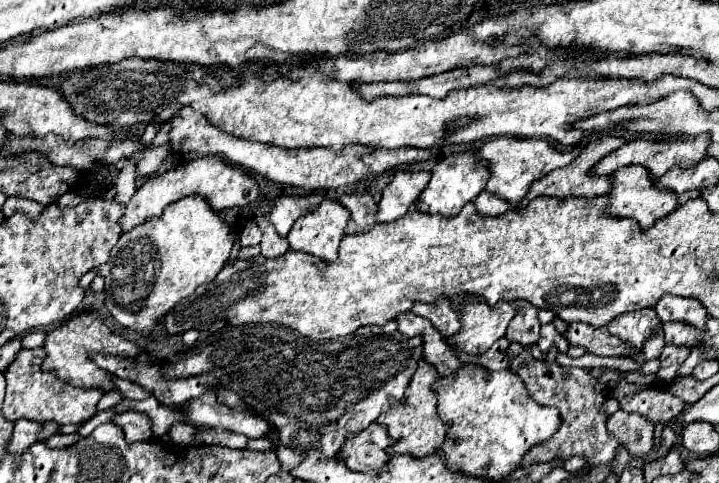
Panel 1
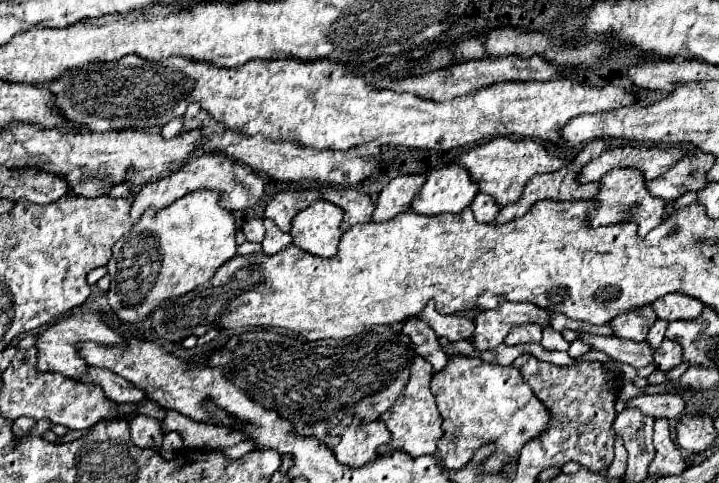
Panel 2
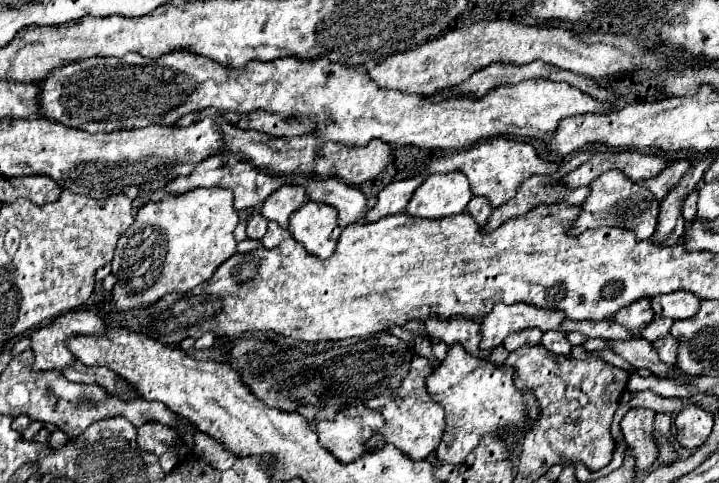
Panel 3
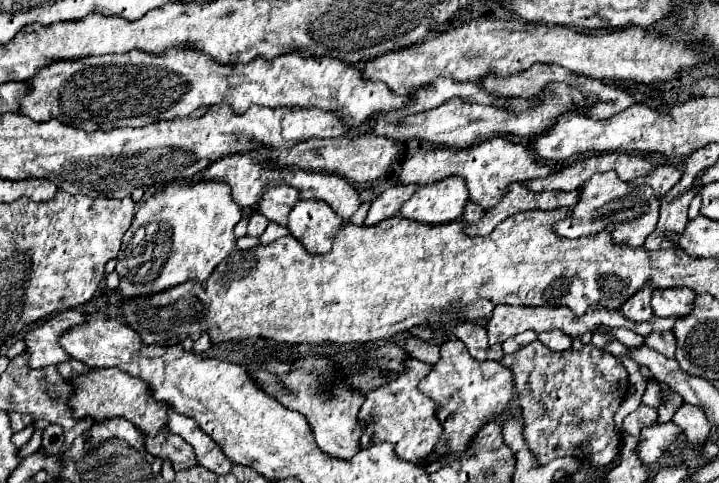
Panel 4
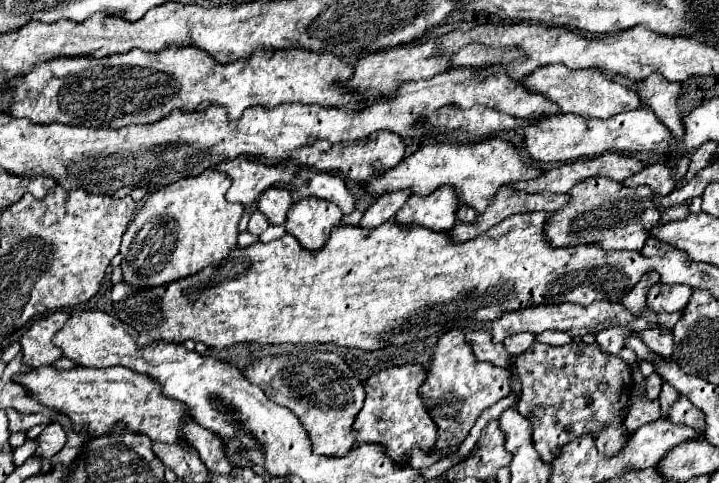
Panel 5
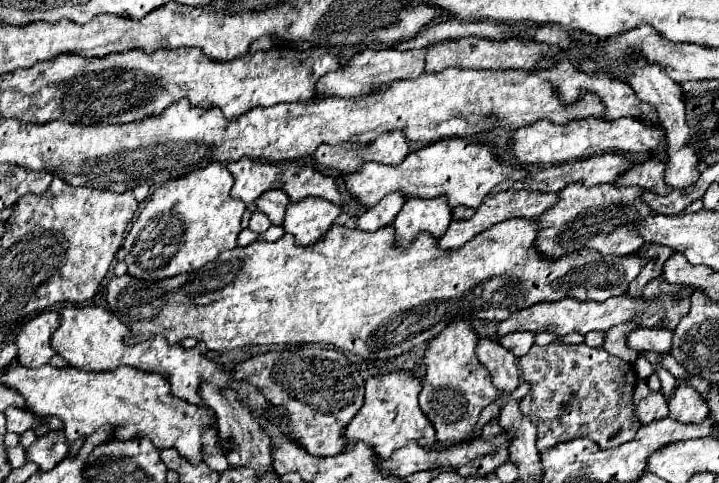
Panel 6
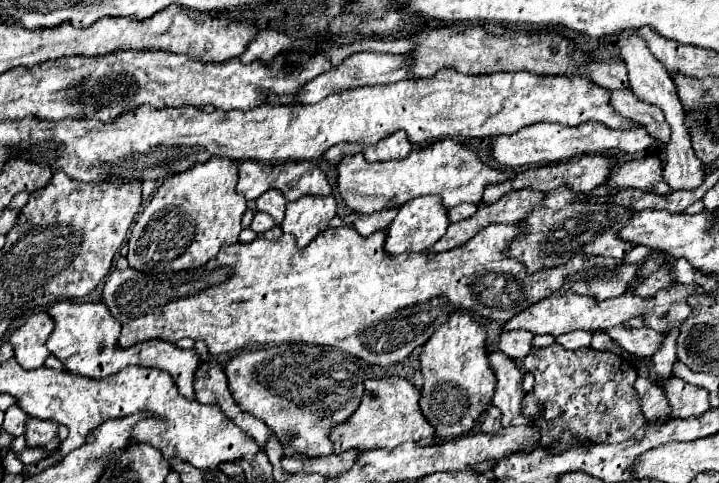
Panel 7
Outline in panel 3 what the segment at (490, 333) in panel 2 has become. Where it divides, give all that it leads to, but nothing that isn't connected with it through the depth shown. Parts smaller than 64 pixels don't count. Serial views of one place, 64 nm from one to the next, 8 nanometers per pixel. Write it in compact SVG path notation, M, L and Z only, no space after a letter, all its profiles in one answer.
M498 302L488 316L482 318L480 324L480 350L490 350L494 346L500 346L506 336L512 332L524 330L524 328L540 328L546 330L558 330L560 322L564 320L564 312L558 310L544 310L536 308L532 304L504 304Z

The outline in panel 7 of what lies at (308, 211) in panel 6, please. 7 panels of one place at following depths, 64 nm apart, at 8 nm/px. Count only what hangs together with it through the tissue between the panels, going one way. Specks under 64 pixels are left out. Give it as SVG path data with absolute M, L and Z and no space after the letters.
M304 196L296 202L288 202L280 228L294 234L296 246L304 248L328 228L330 220L336 216L336 208L334 196Z

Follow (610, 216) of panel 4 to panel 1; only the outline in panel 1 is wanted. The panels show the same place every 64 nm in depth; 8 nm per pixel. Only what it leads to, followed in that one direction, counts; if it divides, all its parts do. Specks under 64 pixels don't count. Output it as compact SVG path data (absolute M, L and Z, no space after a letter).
M628 166L614 172L614 186L608 194L610 204L606 212L612 216L634 218L644 230L648 230L660 216L666 216L678 208L678 196L674 192L664 192L664 188L656 188L656 180L650 178L648 170L640 166Z

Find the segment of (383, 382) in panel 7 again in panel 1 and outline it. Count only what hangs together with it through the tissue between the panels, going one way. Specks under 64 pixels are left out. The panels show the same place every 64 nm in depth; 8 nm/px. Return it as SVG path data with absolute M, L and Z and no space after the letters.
M420 360L418 370L414 372L404 398L398 400L386 414L382 414L376 422L382 424L388 430L388 436L392 438L394 444L394 452L396 454L410 454L416 458L434 454L440 450L446 432L448 432L448 424L444 424L438 414L436 414L436 392L432 390L434 382L438 380L438 372L436 368L432 368L432 364L428 364L426 360Z

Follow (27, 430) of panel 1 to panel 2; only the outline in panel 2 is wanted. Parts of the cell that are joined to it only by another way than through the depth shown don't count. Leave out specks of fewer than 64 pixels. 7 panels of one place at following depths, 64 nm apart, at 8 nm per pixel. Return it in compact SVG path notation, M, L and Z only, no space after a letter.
M18 418L18 420L14 422L14 426L12 426L16 440L20 442L20 440L24 440L24 438L30 438L30 430L32 430L34 426L36 426L36 422L34 422L32 418Z

